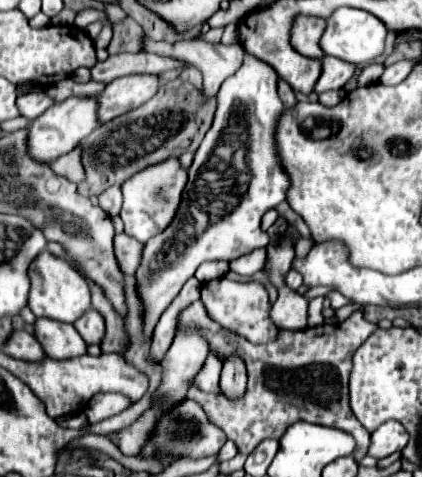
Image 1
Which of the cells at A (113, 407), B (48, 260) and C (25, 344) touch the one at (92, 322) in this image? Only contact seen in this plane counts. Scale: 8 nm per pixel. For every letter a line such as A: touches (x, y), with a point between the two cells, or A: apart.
A: apart
B: touches (83, 314)
C: apart

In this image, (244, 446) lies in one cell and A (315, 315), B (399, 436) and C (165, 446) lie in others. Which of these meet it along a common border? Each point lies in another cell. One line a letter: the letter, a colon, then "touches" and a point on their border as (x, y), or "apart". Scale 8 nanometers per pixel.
A: touches (316, 326)
B: touches (370, 444)
C: touches (217, 425)

